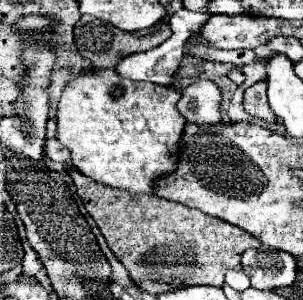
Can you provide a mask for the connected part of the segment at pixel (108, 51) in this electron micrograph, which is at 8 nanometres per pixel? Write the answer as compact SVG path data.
M82 16L78 20L78 24L74 26L74 44L78 48L78 52L82 54L84 62L90 66L90 68L114 68L118 64L118 60L122 56L128 56L128 54L134 54L134 52L140 52L140 50L148 50L148 48L154 48L156 44L162 44L166 38L170 36L170 28L164 26L156 36L146 36L146 38L136 38L132 36L130 32L124 32L124 30L118 30L110 24L104 24L92 16Z

